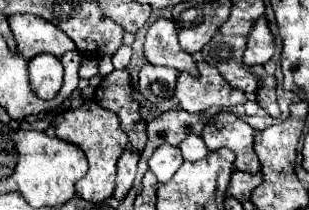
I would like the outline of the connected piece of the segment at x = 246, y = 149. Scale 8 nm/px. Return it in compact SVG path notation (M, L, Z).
M229 112L215 114L203 128L201 138L213 152L221 146L237 154L235 168L243 172L259 172L259 160L253 152L253 128Z

